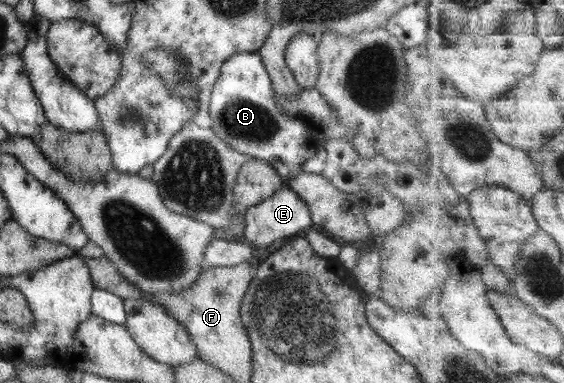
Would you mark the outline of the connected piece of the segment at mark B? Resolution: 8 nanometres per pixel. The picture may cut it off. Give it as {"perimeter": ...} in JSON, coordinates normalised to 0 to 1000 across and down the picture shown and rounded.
{"perimeter":[[[436,136],[406,146],[392,167],[369,261],[371,334],[418,397],[470,418],[507,473],[532,452],[534,428],[560,402],[562,368],[550,358],[546,329],[493,292],[482,243],[461,146]]]}

